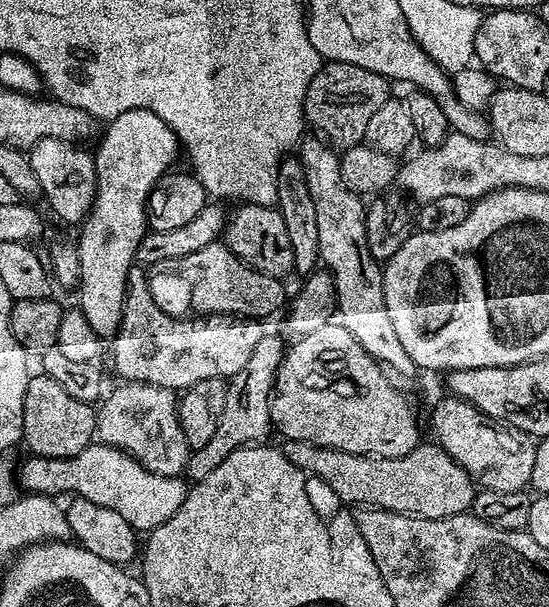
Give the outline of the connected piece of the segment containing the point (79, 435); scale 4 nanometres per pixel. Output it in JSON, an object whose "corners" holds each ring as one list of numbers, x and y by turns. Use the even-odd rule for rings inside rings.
{"corners":[[43,374,33,375,28,381,26,394,22,398,23,447,28,447,27,451,33,456,51,460,74,458,78,454,82,454,82,450,86,450,89,444,93,443,96,434,96,413,97,409,93,405,78,402,78,398,66,394,66,390,62,390,62,386,58,386,58,382,54,382,54,378]]}

